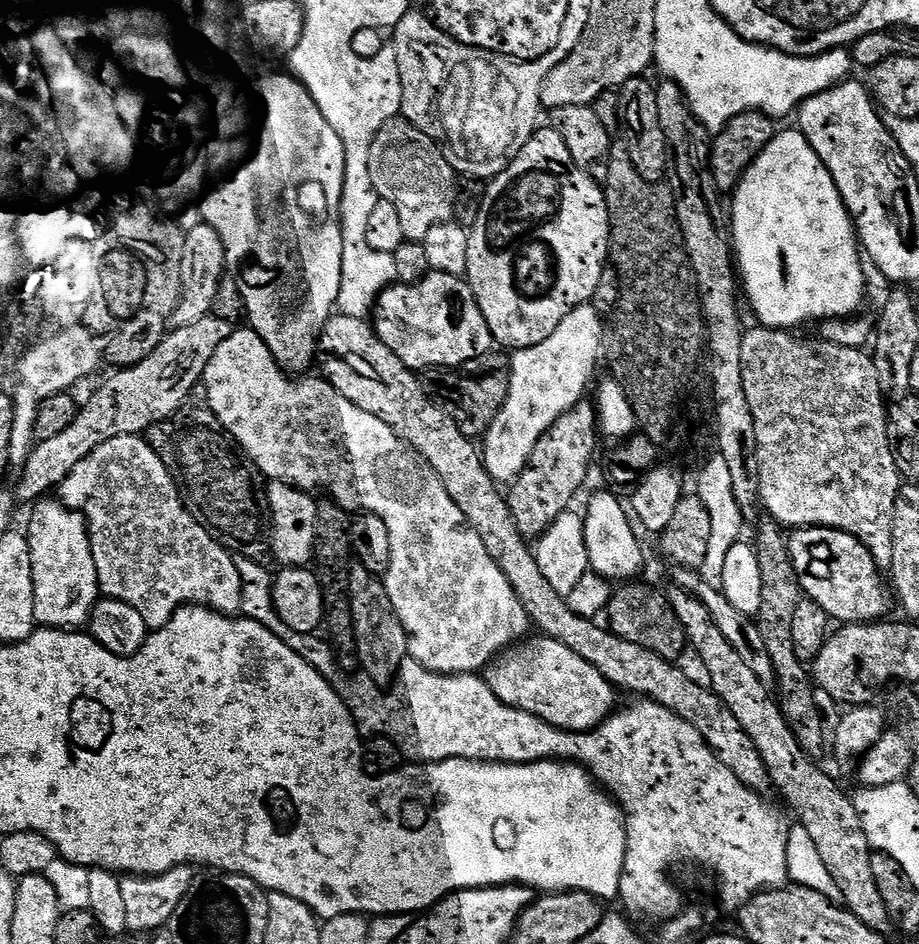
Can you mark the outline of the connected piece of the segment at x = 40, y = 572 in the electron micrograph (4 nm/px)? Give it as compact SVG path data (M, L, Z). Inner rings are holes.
M56 498L41 499L33 508L36 509L26 527L26 535L34 570L36 623L46 628L83 629L91 621L92 612L102 596L88 523L81 513L72 511Z

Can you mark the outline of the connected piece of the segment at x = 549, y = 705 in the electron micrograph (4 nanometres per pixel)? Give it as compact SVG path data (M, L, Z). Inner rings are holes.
M543 634L534 636L513 644L492 661L486 672L490 690L506 706L526 710L563 732L591 732L599 727L617 707L617 689L570 646Z

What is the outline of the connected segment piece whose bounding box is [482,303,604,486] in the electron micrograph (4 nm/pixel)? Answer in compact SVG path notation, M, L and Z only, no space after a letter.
M586 303L576 308L560 323L558 330L554 330L554 334L550 334L550 338L546 338L538 346L522 348L511 353L512 372L510 371L508 397L502 410L494 417L492 425L482 437L484 465L497 484L515 484L516 479L528 467L528 460L534 454L538 442L547 436L548 431L564 414L585 399L584 391L596 372L596 363L600 360L600 347L604 344L604 324L592 307L591 303Z

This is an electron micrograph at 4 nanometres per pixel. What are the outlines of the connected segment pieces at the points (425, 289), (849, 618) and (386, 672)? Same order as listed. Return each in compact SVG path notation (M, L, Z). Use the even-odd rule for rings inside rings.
M431 271L415 282L400 282L390 286L378 304L378 322L374 327L386 346L394 350L404 365L415 372L430 368L456 370L459 364L468 364L494 348L494 337L486 318L476 301L471 283L463 276L451 276L448 273Z
M797 528L791 535L787 537L788 552L800 579L801 593L818 602L833 621L841 625L867 624L883 621L889 615L889 585L886 580L884 585L882 569L871 550L854 534L837 528Z
M362 566L352 569L352 617L356 627L356 643L359 655L364 655L363 671L374 683L388 686L400 674L400 667L409 659L408 635L390 598L384 589L383 579L367 572Z

